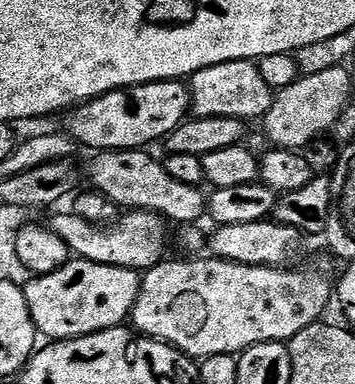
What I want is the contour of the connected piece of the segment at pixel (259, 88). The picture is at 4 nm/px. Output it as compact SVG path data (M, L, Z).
M234 60L221 62L217 66L205 66L189 77L191 89L190 115L194 118L237 118L244 122L263 118L276 93L261 78L261 70L254 60Z

